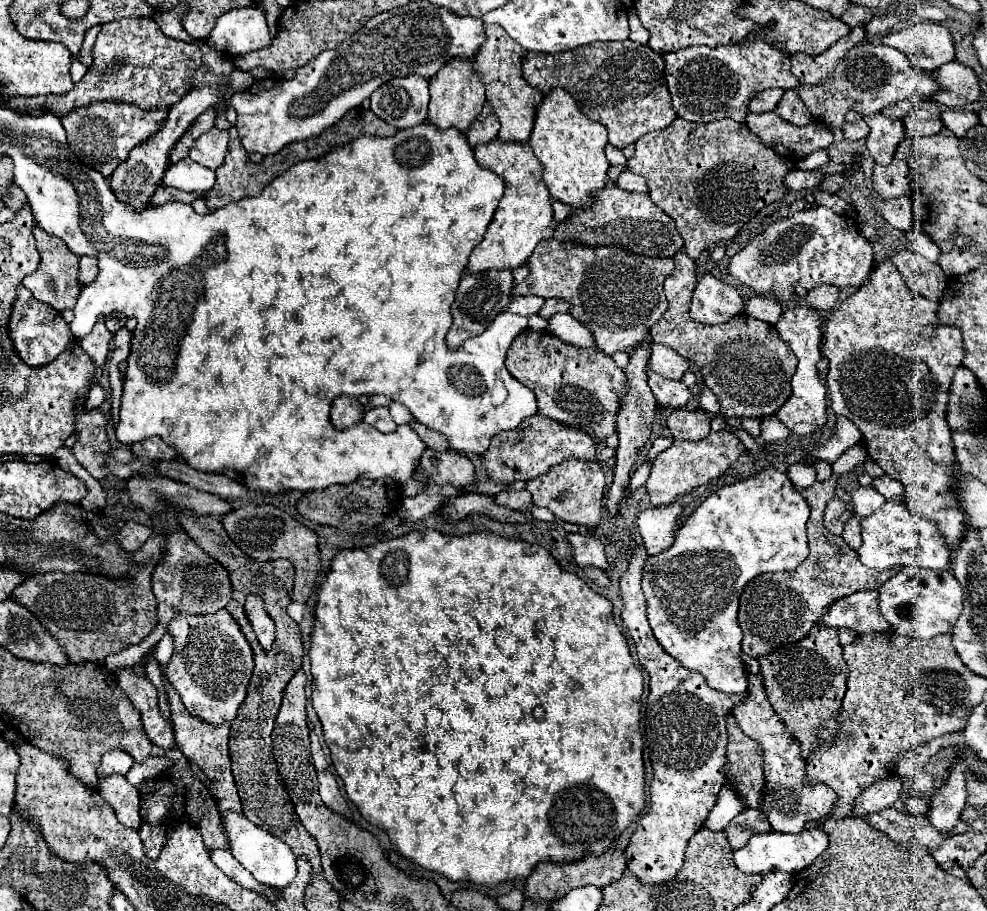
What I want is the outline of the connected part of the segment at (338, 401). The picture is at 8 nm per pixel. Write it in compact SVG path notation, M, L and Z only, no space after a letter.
M338 396L332 402L330 418L332 418L332 424L336 428L348 428L348 426L354 426L354 424L362 422L364 412L362 412L362 406L360 406L360 402L356 398Z

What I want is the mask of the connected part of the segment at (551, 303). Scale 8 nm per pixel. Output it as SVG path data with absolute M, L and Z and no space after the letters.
M548 298L548 300L544 302L544 306L540 308L538 314L548 320L550 316L554 316L554 314L558 314L558 312L570 312L570 304L562 302L562 300L556 300L556 298Z

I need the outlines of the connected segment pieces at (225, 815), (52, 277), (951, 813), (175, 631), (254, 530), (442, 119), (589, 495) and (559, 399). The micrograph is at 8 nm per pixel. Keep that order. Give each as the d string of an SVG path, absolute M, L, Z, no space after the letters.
M222 812L222 828L228 838L228 846L232 856L260 882L272 888L286 888L296 876L296 856L292 850L278 840L276 836L268 834L266 830L252 824L244 814L238 812Z
M34 226L34 238L36 238L36 246L38 246L38 252L42 256L42 262L40 262L40 268L34 274L30 274L22 284L32 292L32 296L36 300L56 308L58 312L62 312L66 308L74 308L78 294L82 290L80 282L78 282L78 260L80 258L76 254L72 254L60 238L46 234L38 226Z
M960 756L960 760L950 766L944 786L936 788L936 792L930 796L928 820L940 832L948 832L960 822L960 812L964 810L964 800L966 800L964 772L966 772L966 762L964 756Z
M218 610L214 614L196 614L196 616L176 614L174 620L168 622L166 632L174 640L174 654L170 658L170 664L164 668L164 676L172 684L172 688L180 694L186 712L216 726L224 722L232 722L236 718L238 706L246 698L246 686L250 682L252 668L254 668L252 648L246 642L236 620L226 610Z
M248 504L244 508L232 510L222 516L224 530L228 532L230 540L238 548L252 548L254 560L290 560L296 568L294 574L294 590L292 590L292 602L306 602L310 592L316 586L316 576L320 572L320 552L318 552L318 536L298 520L294 520L290 514L276 506L256 506Z
M450 60L438 72L438 76L432 76L432 80L430 80L428 120L430 120L430 124L438 126L440 130L458 128L460 132L466 132L466 128L472 124L472 120L478 118L484 102L486 102L484 84L480 80L480 74L474 72L472 60Z
M566 460L564 464L556 464L556 468L548 470L544 476L526 482L528 492L532 494L534 506L548 508L558 520L582 524L588 528L598 526L602 514L602 498L606 488L606 474L600 462L584 462L584 460Z
M524 330L518 334L506 354L508 372L536 394L540 414L578 426L596 440L606 440L616 432L616 412L626 386L626 374L614 360L598 350L576 348L550 332Z

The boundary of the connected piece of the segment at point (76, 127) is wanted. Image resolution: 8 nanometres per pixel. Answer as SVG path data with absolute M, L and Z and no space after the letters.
M106 100L72 110L68 116L62 118L62 126L66 130L66 138L72 152L84 164L98 170L104 178L108 178L116 170L116 166L130 154L134 146L138 146L140 142L150 138L156 130L160 130L166 118L168 118L168 108L142 110L134 104Z

